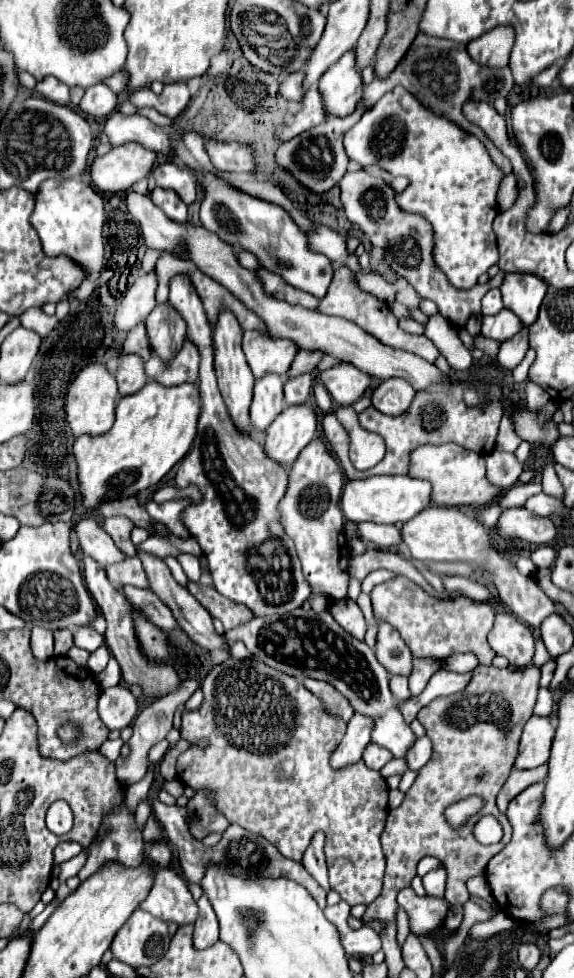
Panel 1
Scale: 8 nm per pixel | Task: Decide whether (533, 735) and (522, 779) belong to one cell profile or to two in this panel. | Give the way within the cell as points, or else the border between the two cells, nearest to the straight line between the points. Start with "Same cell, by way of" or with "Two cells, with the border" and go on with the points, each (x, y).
Two cells, with the border (515, 769), (537, 768), (542, 764), (548, 763)

